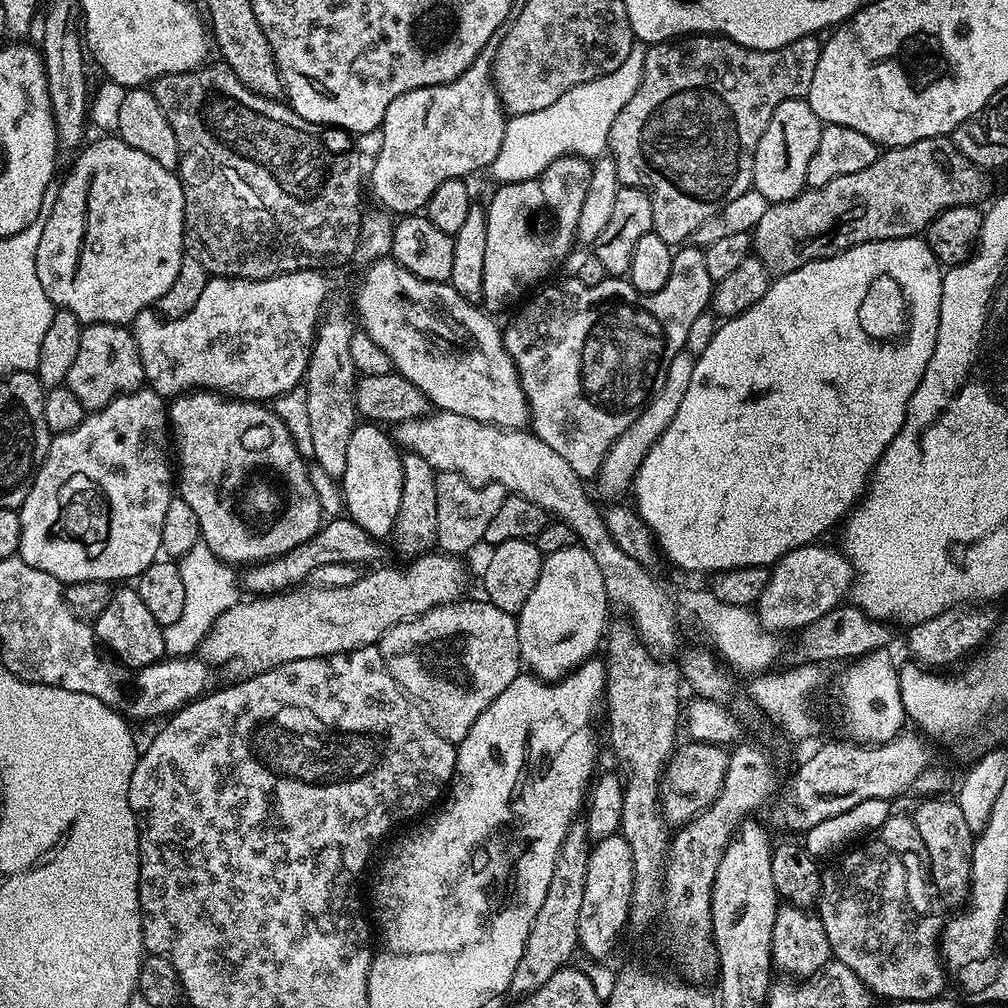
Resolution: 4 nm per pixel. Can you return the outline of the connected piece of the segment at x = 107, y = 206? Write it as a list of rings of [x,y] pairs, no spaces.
[[[104,134],[96,140],[85,143],[79,149],[76,162],[68,172],[68,177],[55,189],[56,201],[47,209],[43,217],[42,239],[38,242],[38,254],[36,255],[36,269],[38,270],[38,282],[42,282],[42,290],[50,298],[50,302],[57,309],[65,308],[70,314],[78,317],[81,325],[86,324],[122,324],[131,325],[136,315],[143,308],[152,308],[170,290],[174,278],[178,278],[178,266],[186,255],[184,247],[184,185],[181,184],[179,175],[173,169],[154,162],[150,154],[142,154],[142,150],[134,150],[134,146],[121,140],[119,135]]]

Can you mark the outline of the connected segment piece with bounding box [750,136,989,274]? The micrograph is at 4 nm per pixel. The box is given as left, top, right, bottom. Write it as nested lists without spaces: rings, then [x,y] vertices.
[[[947,136],[922,138],[901,148],[890,148],[881,151],[874,163],[866,166],[866,170],[858,170],[858,174],[834,178],[834,182],[826,182],[824,188],[808,188],[793,200],[769,203],[766,214],[762,214],[758,226],[750,233],[754,254],[763,261],[769,273],[783,274],[815,260],[837,256],[859,244],[919,237],[946,209],[967,204],[976,206],[981,203],[979,200],[987,201],[988,176],[987,171],[977,168],[970,158],[963,156],[956,149],[956,143]]]

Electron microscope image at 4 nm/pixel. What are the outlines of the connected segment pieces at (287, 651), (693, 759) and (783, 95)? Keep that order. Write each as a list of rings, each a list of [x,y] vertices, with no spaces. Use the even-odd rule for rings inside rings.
[[[432,550],[423,556],[415,557],[408,569],[380,568],[377,572],[361,575],[353,585],[326,588],[319,586],[300,586],[295,590],[284,590],[279,594],[268,594],[263,598],[248,598],[227,609],[216,621],[201,641],[198,652],[209,665],[232,664],[244,660],[248,670],[277,668],[279,664],[294,662],[302,658],[329,656],[335,652],[353,652],[356,648],[375,645],[398,622],[420,616],[432,608],[443,604],[455,604],[465,595],[468,572],[463,559],[440,550]]]
[[[699,742],[687,743],[681,743],[673,751],[672,758],[664,769],[660,803],[667,823],[672,826],[687,824],[700,811],[713,804],[724,788],[724,779],[728,773],[730,752],[727,747]]]
[[[692,34],[679,42],[653,44],[645,51],[644,73],[640,79],[640,85],[638,90],[634,90],[634,98],[630,98],[626,106],[622,106],[622,114],[614,118],[614,126],[610,126],[608,147],[612,159],[616,161],[621,185],[625,188],[641,188],[650,198],[652,231],[658,234],[658,238],[662,238],[662,242],[680,246],[691,241],[692,235],[698,230],[698,226],[702,226],[702,222],[706,222],[706,218],[713,216],[722,206],[734,202],[738,194],[746,194],[750,191],[754,178],[754,154],[758,150],[758,142],[762,142],[762,134],[766,126],[770,126],[774,110],[778,110],[782,101],[807,97],[810,81],[814,79],[814,69],[818,66],[821,47],[821,41],[816,36],[803,36],[778,50],[754,50],[729,40],[727,36]]]

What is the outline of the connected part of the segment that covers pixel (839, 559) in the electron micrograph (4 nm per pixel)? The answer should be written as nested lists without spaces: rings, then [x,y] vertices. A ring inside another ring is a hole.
[[[804,545],[788,551],[771,567],[767,586],[756,603],[757,616],[768,631],[805,629],[840,606],[851,593],[854,583],[851,561],[841,549],[822,545]]]

